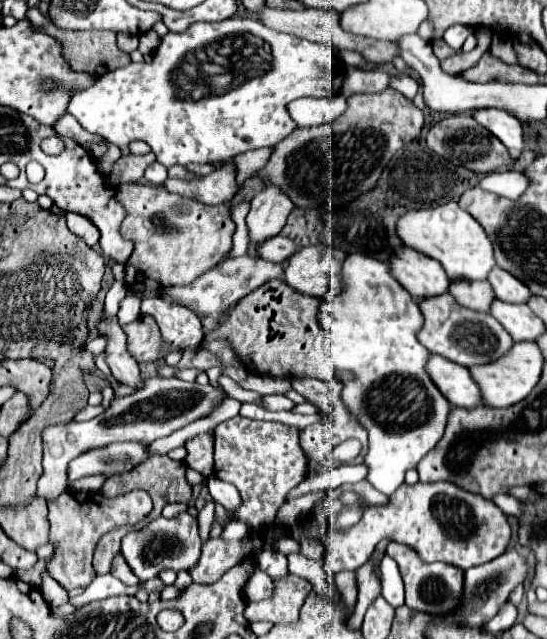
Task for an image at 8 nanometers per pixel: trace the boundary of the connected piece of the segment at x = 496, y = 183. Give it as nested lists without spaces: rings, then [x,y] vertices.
[[[508,169],[502,173],[488,173],[478,181],[478,187],[504,195],[508,199],[518,199],[522,191],[526,191],[530,185],[530,179],[516,169]]]

